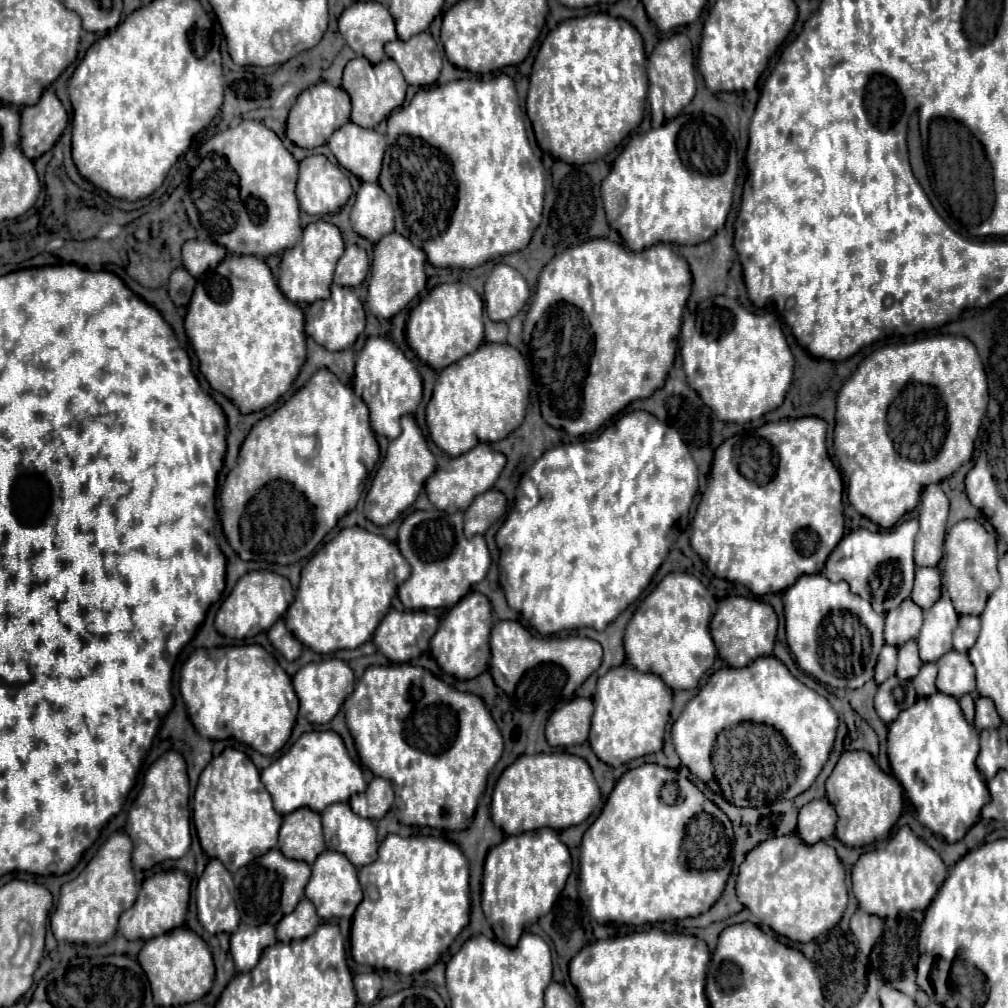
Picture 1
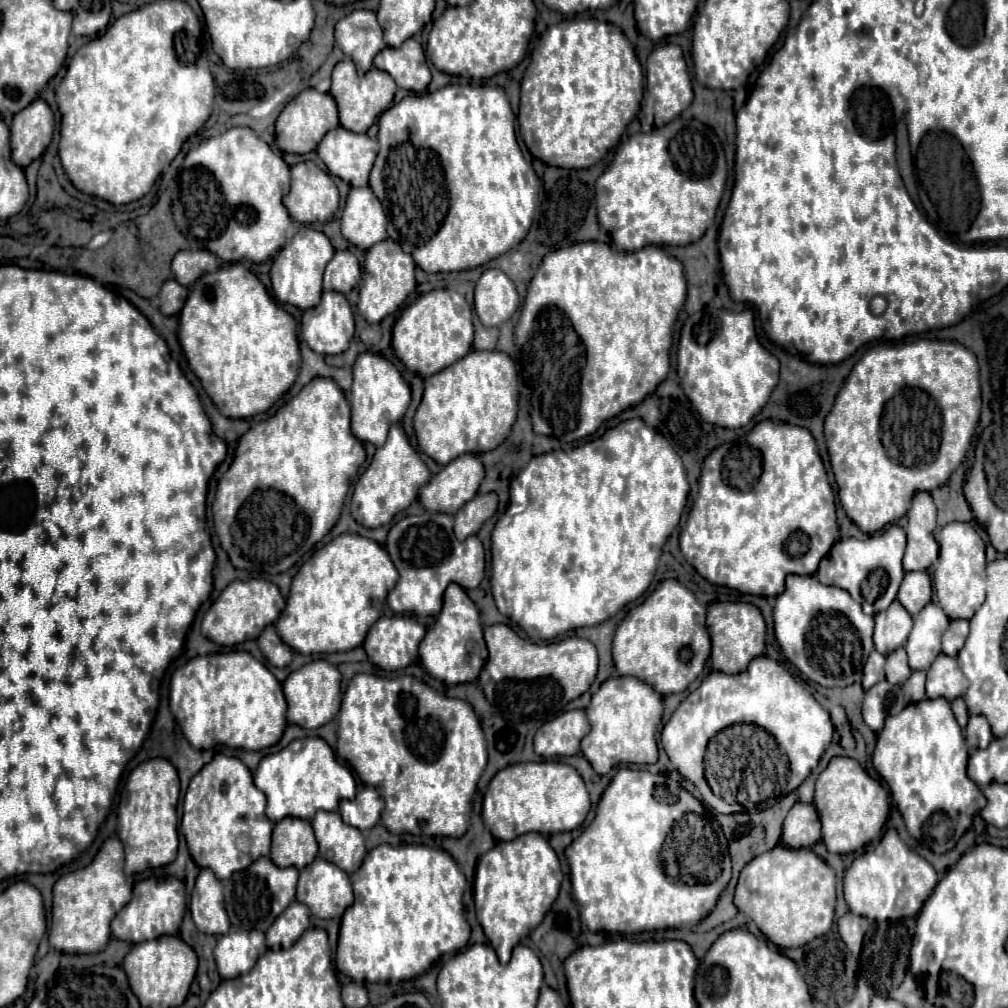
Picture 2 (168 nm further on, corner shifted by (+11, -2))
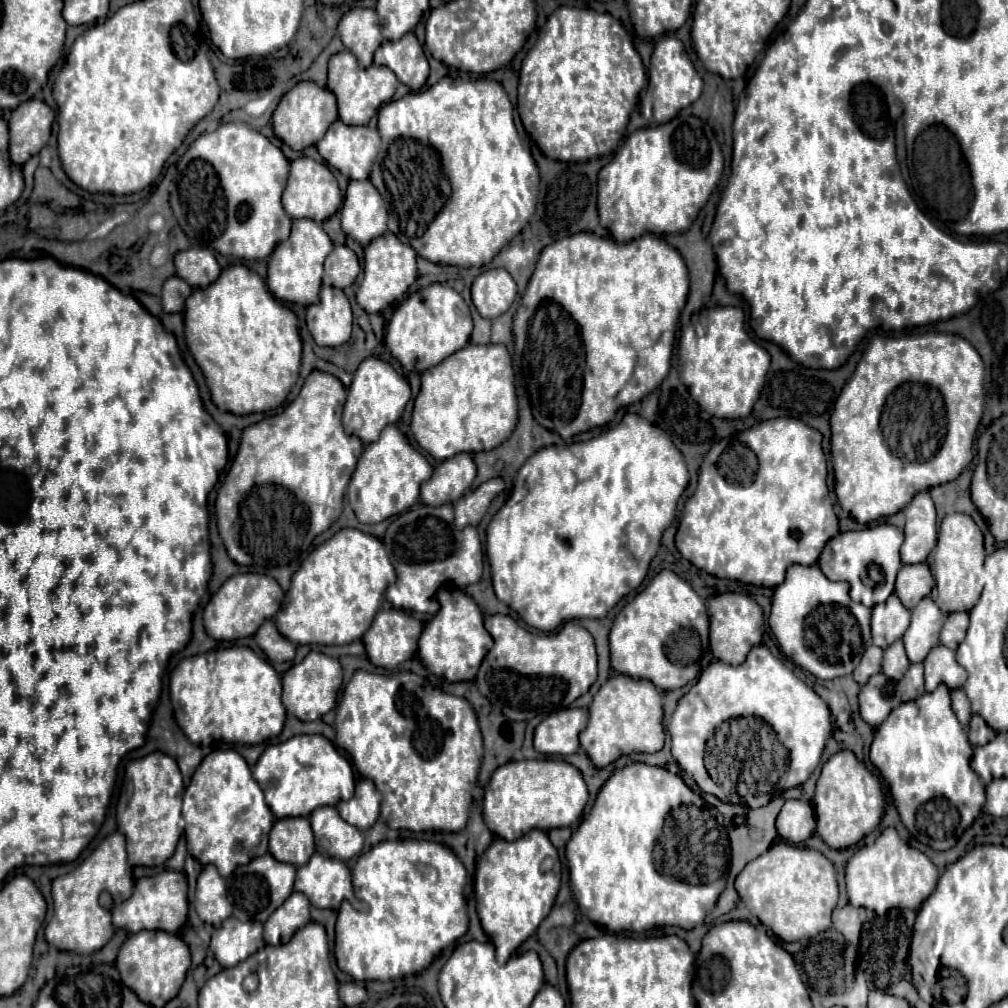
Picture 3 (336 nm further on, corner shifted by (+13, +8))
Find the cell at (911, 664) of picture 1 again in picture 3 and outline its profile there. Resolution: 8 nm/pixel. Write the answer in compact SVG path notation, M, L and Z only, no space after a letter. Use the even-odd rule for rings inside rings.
M897 640L893 642L885 652L883 652L883 674L891 680L901 680L903 674L907 672L907 668L911 666L903 642Z

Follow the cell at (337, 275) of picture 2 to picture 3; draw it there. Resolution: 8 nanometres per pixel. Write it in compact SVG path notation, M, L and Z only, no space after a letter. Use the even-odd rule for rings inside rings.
M335 246L325 260L325 282L335 288L347 288L355 282L361 266L355 252L347 246Z

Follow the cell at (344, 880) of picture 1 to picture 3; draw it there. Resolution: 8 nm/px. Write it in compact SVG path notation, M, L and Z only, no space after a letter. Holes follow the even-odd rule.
M321 854L297 868L295 890L309 896L317 908L337 910L343 900L353 900L351 872L341 860L331 860Z

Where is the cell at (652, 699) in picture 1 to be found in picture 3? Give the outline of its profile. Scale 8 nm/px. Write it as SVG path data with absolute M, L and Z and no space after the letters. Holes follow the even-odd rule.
M613 674L595 694L589 706L589 724L581 732L581 748L597 768L605 768L625 754L659 752L665 742L661 692L649 680L631 680Z

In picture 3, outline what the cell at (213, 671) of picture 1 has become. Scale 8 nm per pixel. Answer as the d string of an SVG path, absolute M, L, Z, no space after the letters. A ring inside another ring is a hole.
M244 646L183 658L171 674L171 704L179 728L193 744L202 747L211 746L213 741L253 746L279 736L285 723L281 676Z

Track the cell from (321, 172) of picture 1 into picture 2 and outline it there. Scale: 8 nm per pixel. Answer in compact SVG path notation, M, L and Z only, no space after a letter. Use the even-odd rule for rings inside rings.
M311 160L291 166L291 190L285 196L291 218L299 222L327 222L339 208L339 190L331 176Z

